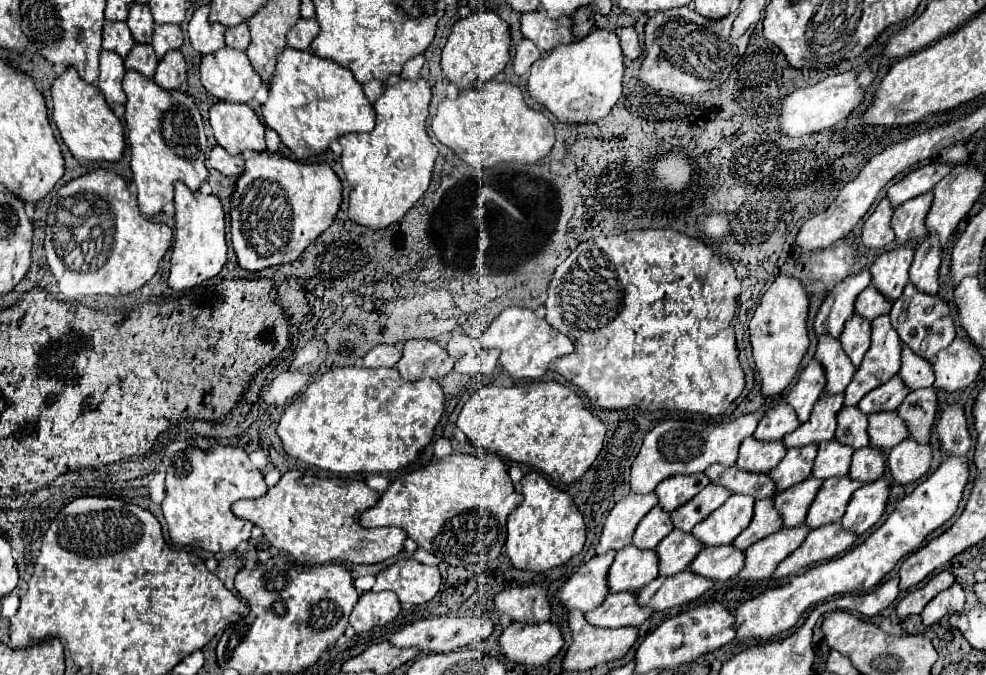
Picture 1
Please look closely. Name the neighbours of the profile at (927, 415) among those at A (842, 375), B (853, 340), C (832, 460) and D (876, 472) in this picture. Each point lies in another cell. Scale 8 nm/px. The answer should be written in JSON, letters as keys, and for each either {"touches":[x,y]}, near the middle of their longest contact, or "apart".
{"A":"apart","B":"apart","C":"apart","D":"apart"}

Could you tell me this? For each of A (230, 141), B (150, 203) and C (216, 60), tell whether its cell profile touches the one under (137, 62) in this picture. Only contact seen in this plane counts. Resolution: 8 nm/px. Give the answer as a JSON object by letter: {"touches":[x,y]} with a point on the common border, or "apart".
{"A":"apart","B":{"touches":[140,73]},"C":"apart"}

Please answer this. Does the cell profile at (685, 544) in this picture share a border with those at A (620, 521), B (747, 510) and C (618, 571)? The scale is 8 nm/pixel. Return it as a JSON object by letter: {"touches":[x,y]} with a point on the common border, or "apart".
{"A":"apart","B":{"touches":[697,538]},"C":{"touches":[658,561]}}

